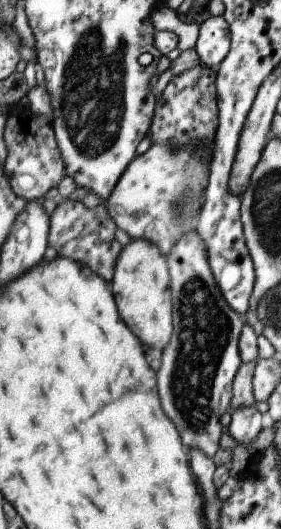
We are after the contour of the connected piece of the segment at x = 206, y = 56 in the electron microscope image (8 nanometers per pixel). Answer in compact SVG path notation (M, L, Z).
M210 16L198 26L194 49L200 65L215 69L227 55L229 46L228 25L222 16Z

